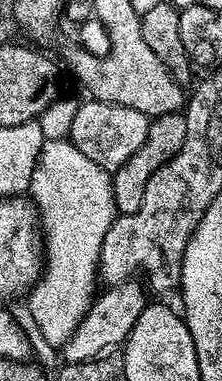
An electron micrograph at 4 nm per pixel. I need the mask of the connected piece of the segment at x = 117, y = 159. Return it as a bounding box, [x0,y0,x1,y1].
[71,98,151,173]

